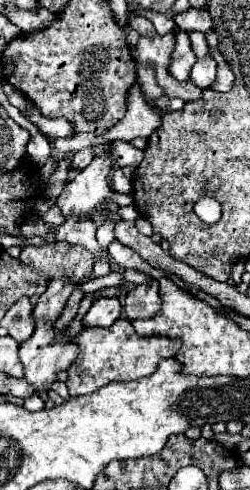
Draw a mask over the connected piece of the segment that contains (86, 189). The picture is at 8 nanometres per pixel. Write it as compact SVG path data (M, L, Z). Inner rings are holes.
M108 152L94 158L88 168L84 168L78 176L74 176L62 194L56 200L56 206L62 214L86 214L90 216L92 210L102 204L106 198L111 198L119 206L129 206L134 203L130 194L110 192L110 172L114 168L114 158Z

